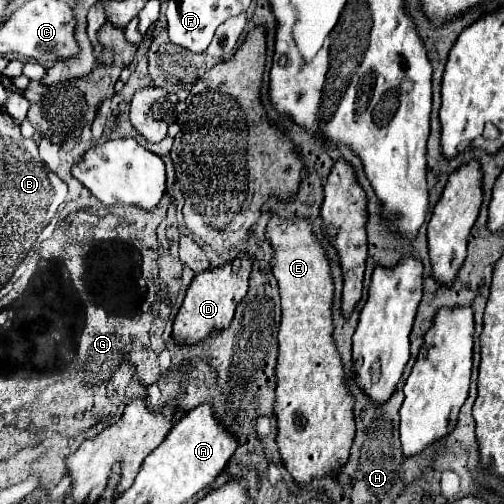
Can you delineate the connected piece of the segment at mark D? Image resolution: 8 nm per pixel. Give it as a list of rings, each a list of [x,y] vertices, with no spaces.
[[[241,257],[225,267],[219,267],[213,271],[203,271],[201,275],[197,275],[193,279],[193,283],[189,285],[185,301],[175,317],[173,341],[181,347],[187,347],[187,345],[197,345],[197,343],[213,337],[213,333],[225,331],[233,321],[237,305],[241,303],[241,299],[247,293],[249,273],[251,273],[251,261],[247,257]]]

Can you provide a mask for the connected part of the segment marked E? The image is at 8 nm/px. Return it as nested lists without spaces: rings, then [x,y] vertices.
[[[269,219],[267,239],[275,249],[271,261],[281,289],[281,329],[275,367],[275,405],[277,449],[285,469],[297,485],[311,485],[315,479],[337,479],[349,459],[355,437],[353,397],[345,387],[345,373],[337,355],[331,331],[333,281],[327,253],[319,245],[307,219]]]

